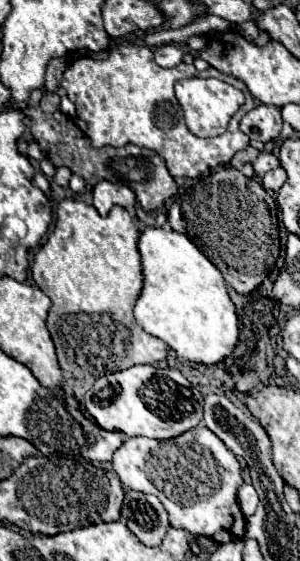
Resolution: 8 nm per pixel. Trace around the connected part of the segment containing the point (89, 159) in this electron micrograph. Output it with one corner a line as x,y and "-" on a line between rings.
32,91
30,99
24,107
24,113
30,119
32,137
36,139
36,143
44,151
46,159
50,159
50,163
56,169
58,167
68,167
72,173
84,177
84,181
88,185
96,185
102,179
112,181
112,183
124,183
136,193
138,203
146,211
162,207
170,197
176,195
178,185
176,185
174,177
168,173
164,159
160,159
160,155
156,151
144,149
144,147
138,147
138,145
124,145
120,149
114,149
114,147
94,149
90,145
90,139
86,137
86,133
80,127
76,127
72,117
64,115
62,111
56,111
56,113
40,111
38,91

